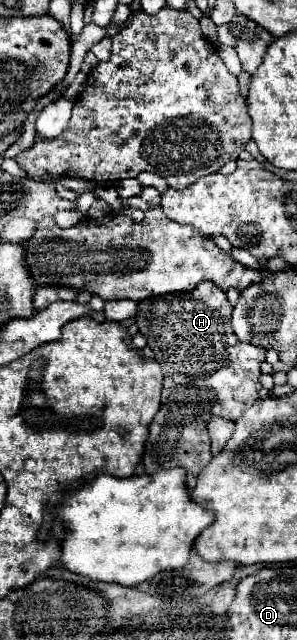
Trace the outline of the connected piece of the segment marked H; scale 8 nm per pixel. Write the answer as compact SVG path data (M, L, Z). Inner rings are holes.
M200 282L194 290L182 294L164 294L138 304L136 326L146 336L156 362L162 366L164 388L162 408L150 424L144 446L146 472L164 468L184 468L186 486L192 490L200 470L210 462L210 440L206 416L216 414L238 420L260 396L260 364L266 350L238 342L230 328L232 304L212 282Z

